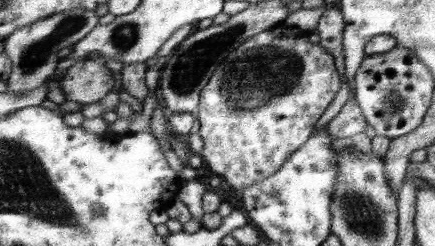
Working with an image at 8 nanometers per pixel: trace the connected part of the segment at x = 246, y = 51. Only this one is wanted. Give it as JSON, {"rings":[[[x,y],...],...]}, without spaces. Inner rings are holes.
{"rings":[[[282,22],[267,31],[262,31],[248,37],[232,53],[224,57],[224,60],[216,66],[214,72],[210,75],[206,86],[202,88],[197,106],[198,112],[196,112],[196,120],[198,120],[198,126],[200,127],[197,134],[203,142],[202,150],[198,155],[202,158],[202,162],[208,166],[210,175],[219,176],[228,187],[231,186],[232,188],[241,190],[279,171],[283,163],[298,148],[303,147],[303,144],[312,136],[312,129],[316,121],[322,116],[324,110],[328,108],[328,105],[332,102],[336,92],[340,88],[341,84],[338,80],[338,73],[336,73],[331,53],[328,51],[324,52],[321,46],[312,46],[308,41],[307,35],[308,33],[301,31],[298,27],[286,25]]]}

